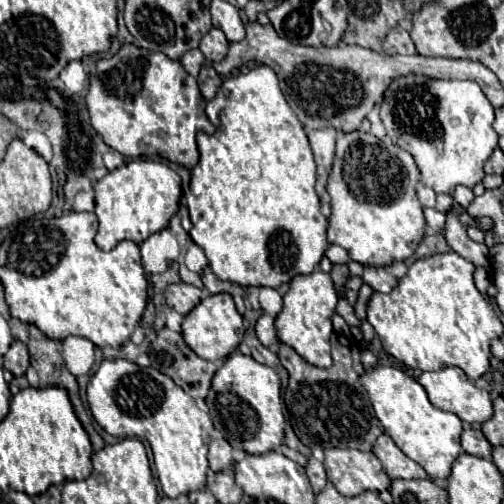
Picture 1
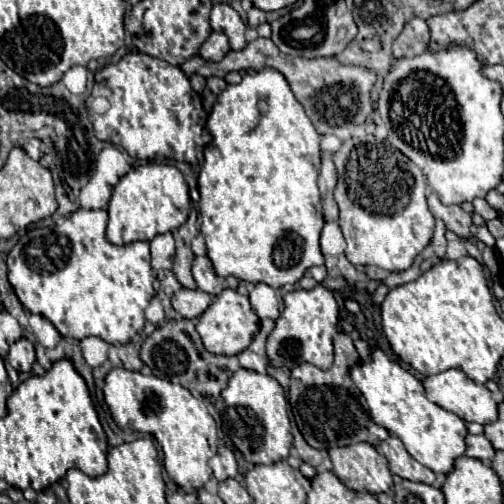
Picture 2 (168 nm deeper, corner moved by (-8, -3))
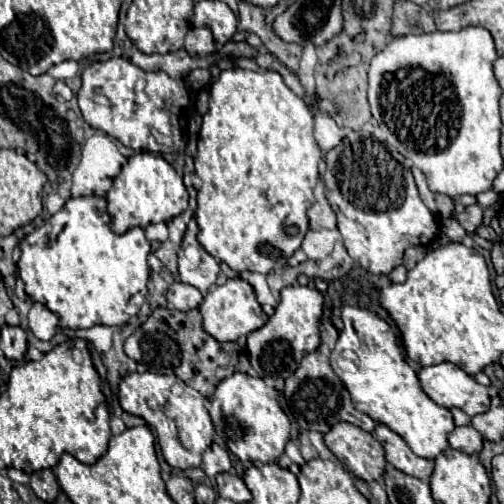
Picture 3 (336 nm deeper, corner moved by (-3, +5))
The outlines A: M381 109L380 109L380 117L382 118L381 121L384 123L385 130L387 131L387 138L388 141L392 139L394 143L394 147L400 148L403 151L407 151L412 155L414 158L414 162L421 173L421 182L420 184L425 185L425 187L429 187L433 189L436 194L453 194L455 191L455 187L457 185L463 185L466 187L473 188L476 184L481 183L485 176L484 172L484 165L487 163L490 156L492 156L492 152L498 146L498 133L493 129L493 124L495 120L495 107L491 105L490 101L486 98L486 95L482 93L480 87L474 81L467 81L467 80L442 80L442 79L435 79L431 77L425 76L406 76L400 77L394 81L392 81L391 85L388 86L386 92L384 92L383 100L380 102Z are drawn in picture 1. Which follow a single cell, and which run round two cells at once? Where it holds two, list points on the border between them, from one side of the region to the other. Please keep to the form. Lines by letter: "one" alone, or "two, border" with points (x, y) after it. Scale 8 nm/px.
A: one

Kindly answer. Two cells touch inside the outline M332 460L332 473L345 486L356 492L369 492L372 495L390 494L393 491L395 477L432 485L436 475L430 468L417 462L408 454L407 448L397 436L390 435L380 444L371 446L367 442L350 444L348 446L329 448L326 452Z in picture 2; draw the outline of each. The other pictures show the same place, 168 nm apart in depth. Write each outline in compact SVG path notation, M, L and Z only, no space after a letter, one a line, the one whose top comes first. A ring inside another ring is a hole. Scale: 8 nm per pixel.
M388 436L375 448L388 460L390 472L394 477L428 485L435 482L435 473L430 468L426 468L426 466L414 460L397 436Z
M360 442L329 448L326 454L332 460L332 473L348 488L372 495L392 493L395 477L375 446Z

